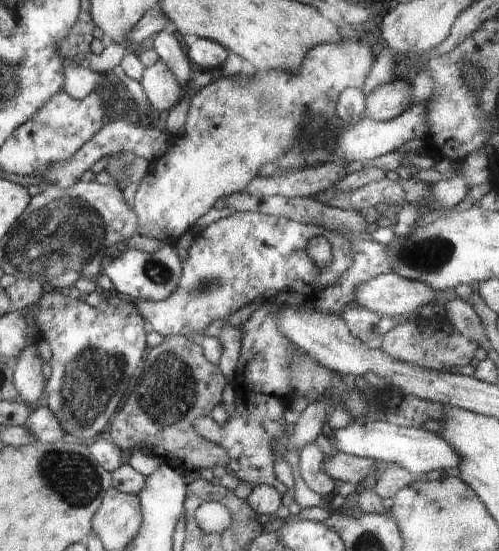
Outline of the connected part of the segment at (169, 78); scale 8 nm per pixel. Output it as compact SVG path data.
M161 60L144 69L140 83L155 114L170 111L183 97L184 89Z

